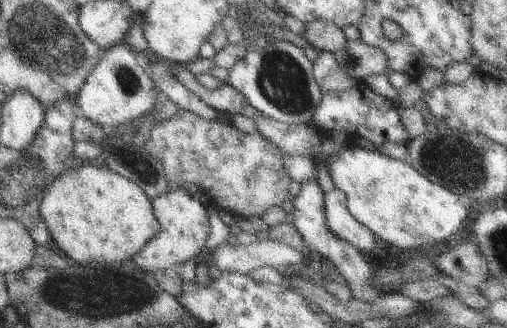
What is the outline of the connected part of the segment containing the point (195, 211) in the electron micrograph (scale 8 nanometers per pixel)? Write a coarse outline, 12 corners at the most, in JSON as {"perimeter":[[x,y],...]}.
{"perimeter":[[175,185],[151,202],[159,231],[131,264],[172,270],[206,251],[208,207]]}

